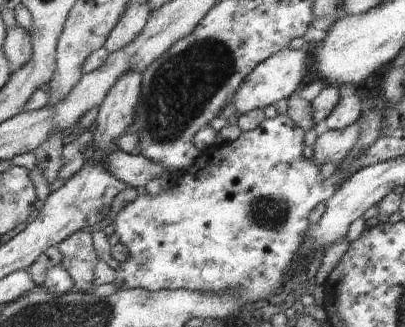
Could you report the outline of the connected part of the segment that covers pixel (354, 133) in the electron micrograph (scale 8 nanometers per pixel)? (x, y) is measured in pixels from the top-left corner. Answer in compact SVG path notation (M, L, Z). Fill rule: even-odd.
M357 122L340 130L327 130L313 145L312 160L318 165L339 163L355 147L359 139L360 127Z

